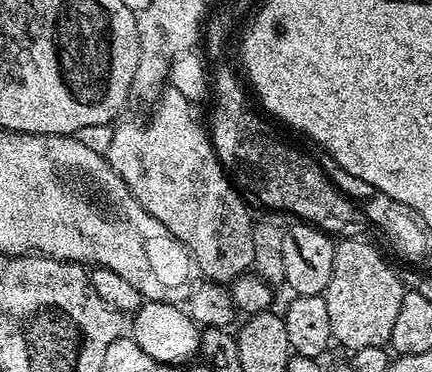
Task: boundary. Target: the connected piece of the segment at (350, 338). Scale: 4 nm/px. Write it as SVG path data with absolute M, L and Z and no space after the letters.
M346 239L339 242L334 249L332 261L332 277L325 289L328 317L332 320L333 342L347 347L350 353L369 347L386 347L392 337L392 328L400 310L400 301L404 284L398 280L398 275L386 264L386 259L370 243L362 239Z

